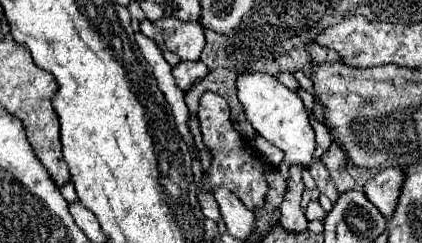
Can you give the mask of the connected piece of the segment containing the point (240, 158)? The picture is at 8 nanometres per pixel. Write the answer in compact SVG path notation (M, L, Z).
M204 93L200 99L198 121L200 121L204 145L208 145L214 153L208 173L204 173L204 187L208 191L214 191L214 187L228 187L248 209L262 207L264 195L268 191L268 183L264 179L264 169L254 155L250 155L246 149L242 149L242 139L232 127L230 109L228 109L226 99L222 99L216 93Z

